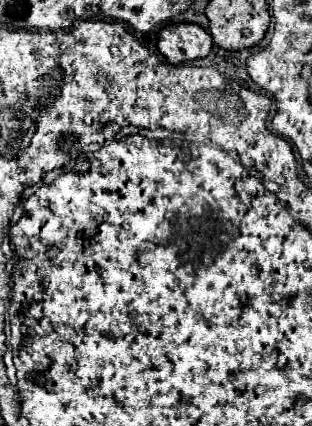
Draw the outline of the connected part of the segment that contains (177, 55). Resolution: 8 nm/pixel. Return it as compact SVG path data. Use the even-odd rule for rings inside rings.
M170 23L158 33L158 51L168 63L184 63L206 57L212 49L212 35L196 23Z

